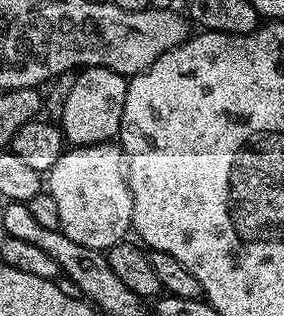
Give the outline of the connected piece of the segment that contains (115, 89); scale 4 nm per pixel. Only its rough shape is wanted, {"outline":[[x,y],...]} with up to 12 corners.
{"outline":[[108,68],[75,76],[57,123],[68,145],[119,135],[127,86]]}

